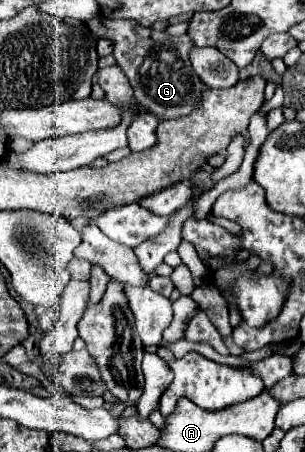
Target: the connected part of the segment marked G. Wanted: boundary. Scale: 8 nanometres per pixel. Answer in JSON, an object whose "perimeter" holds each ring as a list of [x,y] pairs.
{"perimeter":[[[95,18],[89,22],[89,28],[95,36],[115,40],[113,56],[119,68],[129,78],[135,90],[135,100],[163,120],[191,114],[205,92],[203,80],[195,74],[189,62],[189,50],[193,48],[193,40],[187,34],[169,36],[167,32],[143,28],[137,22],[123,22],[123,20],[113,20],[109,24],[105,22],[107,20],[103,18]]]}

